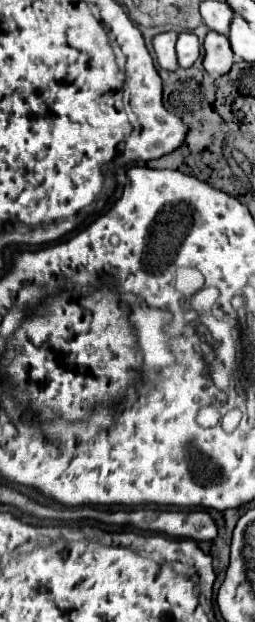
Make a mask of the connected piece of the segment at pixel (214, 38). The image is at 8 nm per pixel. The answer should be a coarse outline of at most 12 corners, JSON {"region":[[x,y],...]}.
{"region":[[208,32],[204,68],[222,76],[232,68],[232,48],[226,36]]}

